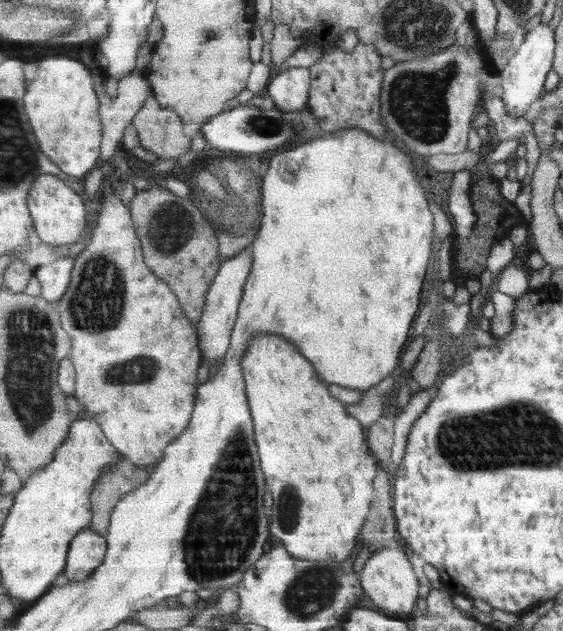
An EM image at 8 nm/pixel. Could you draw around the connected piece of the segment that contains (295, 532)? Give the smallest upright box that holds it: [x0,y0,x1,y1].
[242,332,380,561]

